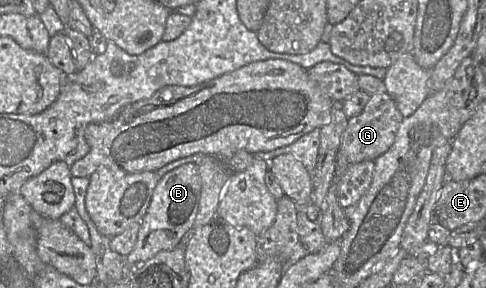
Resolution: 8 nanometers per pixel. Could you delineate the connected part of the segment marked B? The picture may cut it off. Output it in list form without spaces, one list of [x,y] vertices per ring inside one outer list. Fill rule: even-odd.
[[[196,163],[183,164],[159,179],[140,222],[133,250],[126,256],[128,264],[146,262],[160,251],[174,249],[194,223],[199,207],[201,181]]]

